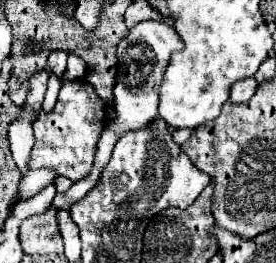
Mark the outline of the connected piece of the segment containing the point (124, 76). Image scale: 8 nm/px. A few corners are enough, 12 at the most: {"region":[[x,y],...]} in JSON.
{"region":[[139,22],[117,48],[115,120],[87,178],[55,194],[71,210],[97,182],[119,136],[157,118],[159,86],[183,42],[173,26]]}

